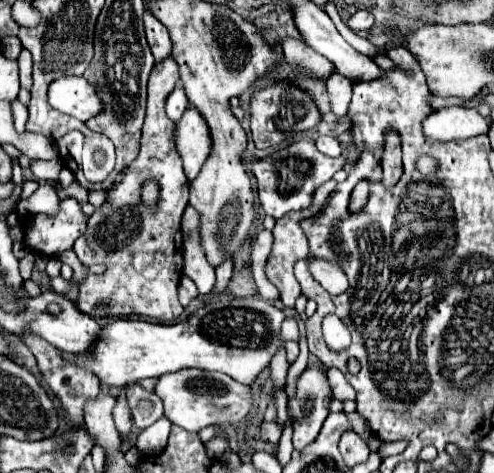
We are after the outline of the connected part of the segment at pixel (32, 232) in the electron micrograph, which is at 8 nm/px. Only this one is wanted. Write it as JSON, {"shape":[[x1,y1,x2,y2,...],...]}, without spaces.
{"shape":[[65,199,57,219,47,215,33,215,27,221,25,245,33,253,43,253,45,257,59,257,63,251,71,249,77,237,85,233,87,217,79,213,75,199]]}

